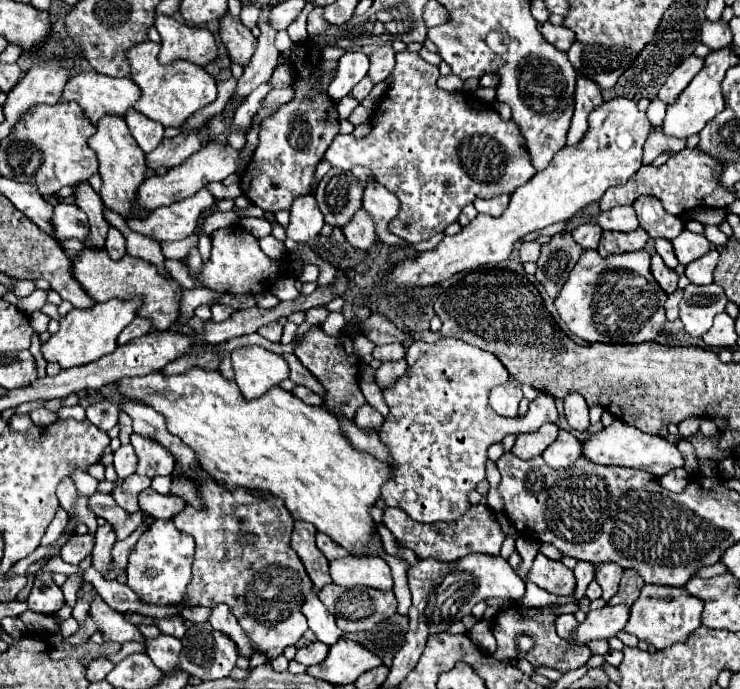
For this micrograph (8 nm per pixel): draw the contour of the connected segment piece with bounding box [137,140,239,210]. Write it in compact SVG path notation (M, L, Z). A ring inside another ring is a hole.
M209 142L205 148L201 148L197 154L193 154L191 158L187 158L181 166L175 166L171 170L167 170L163 176L155 174L151 178L147 178L137 192L137 206L147 208L147 210L155 210L159 206L171 206L179 200L185 200L189 196L193 196L195 192L199 192L205 184L209 182L221 182L225 180L229 174L235 174L237 170L237 162L239 162L239 152L233 150L229 144L219 144L219 142Z

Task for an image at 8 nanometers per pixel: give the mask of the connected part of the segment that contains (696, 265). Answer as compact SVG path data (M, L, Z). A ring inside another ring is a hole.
M711 250L707 256L691 262L685 270L685 276L689 278L689 282L697 284L697 286L713 282L713 270L717 266L717 258L719 258L719 252Z

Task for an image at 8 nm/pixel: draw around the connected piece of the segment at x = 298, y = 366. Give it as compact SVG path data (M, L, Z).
M283 354L283 358L287 360L287 364L289 364L289 368L291 368L291 376L289 376L289 378L291 378L295 384L303 384L303 386L307 386L307 388L313 390L313 392L323 394L323 386L317 384L315 376L311 376L311 372L305 370L305 366L297 360L295 354Z

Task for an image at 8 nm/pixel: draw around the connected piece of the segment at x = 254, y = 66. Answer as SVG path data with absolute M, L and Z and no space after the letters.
M273 4L261 6L261 14L257 20L257 26L261 30L261 36L257 38L257 50L253 52L253 60L249 60L249 64L245 66L243 76L237 80L237 90L231 100L245 100L259 84L269 82L277 66L279 52L273 44L277 30L273 30L273 26L269 24L269 8L273 8Z

